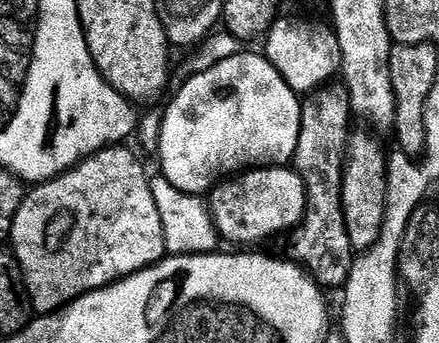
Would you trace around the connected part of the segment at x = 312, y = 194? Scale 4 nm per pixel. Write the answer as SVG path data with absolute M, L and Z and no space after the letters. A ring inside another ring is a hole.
M331 83L320 87L302 102L299 146L293 158L294 168L307 187L307 210L301 225L303 234L299 237L298 260L314 274L318 284L323 287L346 286L353 264L353 250L343 222L342 209L342 179L348 155L347 136L351 133L353 102L348 97L346 88L336 85Z

